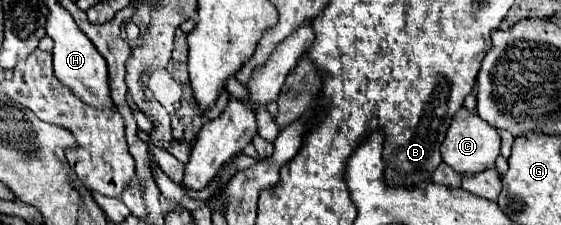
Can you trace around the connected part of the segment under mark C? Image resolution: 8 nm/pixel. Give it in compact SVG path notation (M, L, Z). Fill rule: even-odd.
M462 107L454 115L454 121L452 121L440 149L442 149L442 161L448 163L460 175L478 173L478 171L494 167L494 161L500 155L500 135L494 127L486 125L486 121L482 121L476 111L468 111L466 107Z

